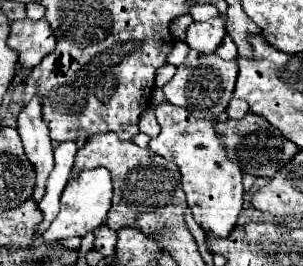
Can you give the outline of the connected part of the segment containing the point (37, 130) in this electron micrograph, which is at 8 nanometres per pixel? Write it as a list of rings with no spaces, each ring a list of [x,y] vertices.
[[[36,94],[30,102],[24,102],[18,114],[18,126],[16,126],[28,160],[34,164],[38,172],[38,188],[34,188],[34,200],[40,202],[46,188],[46,178],[54,168],[52,160],[52,146],[48,138],[48,128],[42,120],[42,96]]]

